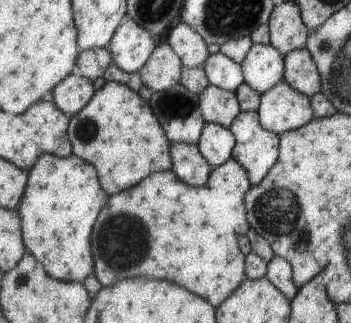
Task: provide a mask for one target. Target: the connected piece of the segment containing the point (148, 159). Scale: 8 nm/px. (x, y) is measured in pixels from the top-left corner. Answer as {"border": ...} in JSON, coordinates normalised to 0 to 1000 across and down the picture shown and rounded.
{"border":[[[302,254],[222,350],[199,362],[191,421],[202,474],[285,523],[285,560],[313,604],[382,582],[413,548],[487,523],[487,455],[473,415],[439,356],[427,316],[373,269]]]}

